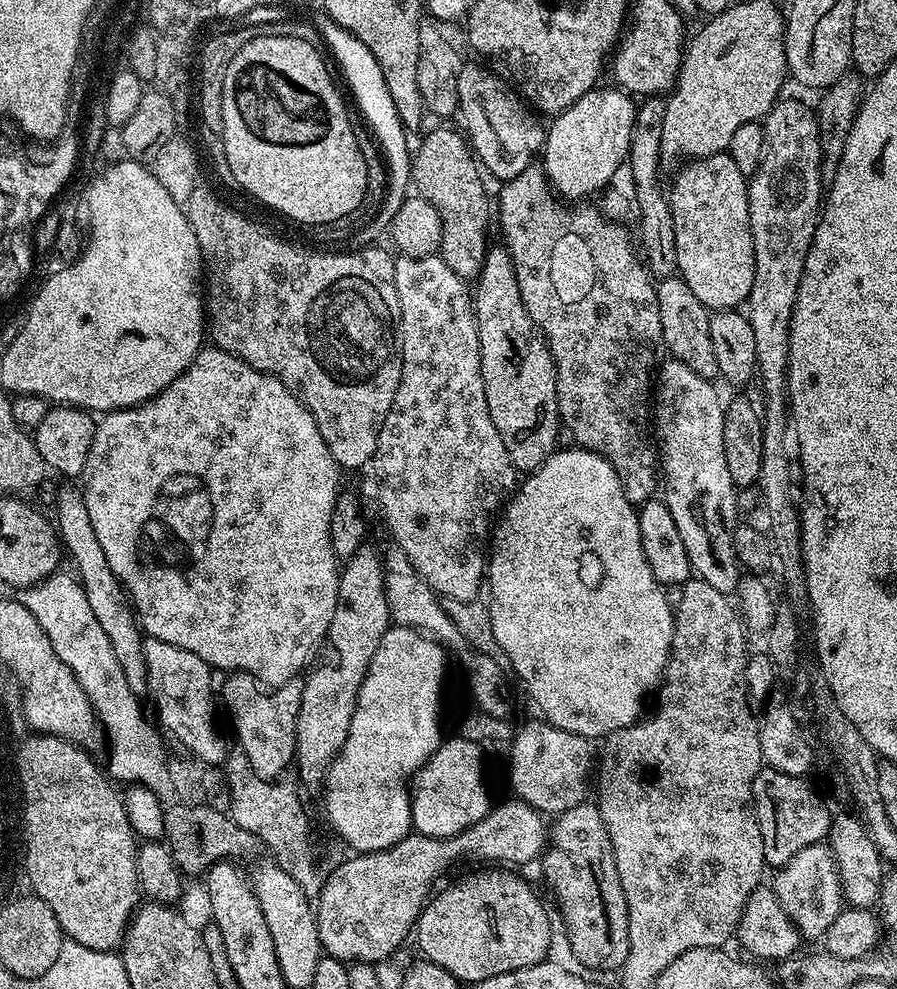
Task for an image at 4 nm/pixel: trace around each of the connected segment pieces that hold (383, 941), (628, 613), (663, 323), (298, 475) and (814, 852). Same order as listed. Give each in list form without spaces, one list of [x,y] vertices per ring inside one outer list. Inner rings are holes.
[[[511,798],[505,804],[500,804],[497,806],[493,812],[485,811],[480,821],[473,825],[472,828],[462,830],[457,832],[455,835],[448,837],[426,837],[422,833],[413,831],[411,834],[406,835],[401,838],[394,846],[390,846],[386,850],[378,850],[377,852],[362,852],[359,854],[349,855],[349,860],[344,860],[340,865],[337,866],[333,872],[329,871],[327,873],[324,885],[320,891],[318,899],[314,904],[314,911],[316,914],[316,925],[318,926],[318,938],[320,939],[321,949],[327,955],[333,956],[335,960],[343,960],[345,962],[355,962],[358,964],[370,964],[373,966],[379,965],[379,960],[384,960],[387,956],[392,956],[400,947],[404,944],[404,939],[411,937],[413,935],[416,919],[419,918],[420,912],[424,908],[424,905],[428,903],[430,897],[433,895],[434,887],[432,888],[432,883],[440,876],[440,871],[443,868],[448,868],[451,864],[456,864],[459,862],[463,856],[478,856],[484,860],[505,860],[508,864],[528,864],[531,860],[539,861],[541,859],[542,853],[545,851],[546,845],[550,840],[550,828],[546,823],[544,825],[545,817],[542,813],[536,809],[532,808],[526,801],[519,798]]]
[[[561,447],[549,456],[542,467],[525,475],[499,513],[498,523],[490,536],[490,551],[486,556],[486,596],[487,592],[489,596],[486,603],[494,638],[506,654],[510,668],[520,675],[520,680],[528,687],[533,702],[540,707],[539,715],[549,724],[569,731],[570,734],[587,738],[607,738],[611,732],[628,728],[641,719],[640,707],[644,704],[644,695],[661,683],[664,669],[668,666],[668,658],[672,655],[676,617],[673,601],[668,601],[668,596],[664,593],[667,591],[654,578],[650,562],[646,562],[646,554],[640,545],[638,512],[626,498],[614,466],[610,466],[606,458],[588,448],[571,447]]]
[[[679,274],[665,276],[656,284],[656,297],[660,307],[660,335],[662,344],[669,348],[671,359],[680,360],[690,370],[702,374],[702,378],[715,381],[720,376],[717,359],[714,358],[713,343],[710,338],[710,312],[686,286]]]
[[[205,346],[201,348],[199,354],[190,362],[190,366],[166,390],[162,390],[152,400],[145,404],[139,404],[136,408],[123,408],[117,412],[106,412],[99,417],[96,425],[96,433],[90,446],[90,454],[86,458],[84,475],[82,477],[82,491],[86,502],[86,514],[90,514],[90,523],[94,526],[94,534],[98,537],[98,543],[102,545],[102,550],[106,554],[106,562],[110,562],[110,570],[120,583],[124,585],[124,591],[138,617],[138,623],[148,636],[158,638],[162,642],[170,642],[170,646],[182,646],[182,650],[190,650],[190,654],[198,654],[213,669],[231,670],[233,672],[248,672],[255,680],[260,681],[264,686],[279,686],[285,684],[287,680],[295,680],[301,675],[300,667],[312,656],[312,649],[319,649],[325,636],[328,633],[330,622],[334,618],[334,610],[338,602],[338,582],[340,581],[340,568],[334,554],[334,546],[330,542],[330,514],[334,510],[334,502],[341,487],[341,469],[336,460],[330,454],[326,442],[322,438],[322,430],[318,430],[318,422],[306,410],[306,406],[298,399],[287,386],[278,378],[250,366],[244,360],[239,360],[234,354],[215,346]]]
[[[824,842],[806,846],[806,850],[798,850],[775,875],[776,881],[771,881],[770,887],[776,892],[782,910],[786,910],[805,941],[819,941],[846,904],[832,849]]]

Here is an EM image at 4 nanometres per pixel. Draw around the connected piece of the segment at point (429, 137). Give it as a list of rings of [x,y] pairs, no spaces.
[[[436,128],[424,136],[420,145],[415,145],[414,155],[410,160],[410,184],[415,195],[421,196],[434,210],[438,210],[438,218],[442,218],[442,242],[440,243],[439,255],[466,282],[480,275],[482,262],[487,256],[490,247],[488,240],[488,204],[490,197],[482,188],[482,181],[478,178],[476,169],[477,159],[470,149],[469,141],[459,132],[452,128]]]

